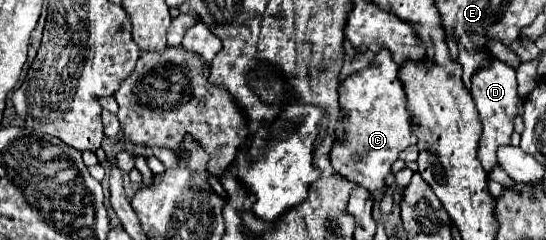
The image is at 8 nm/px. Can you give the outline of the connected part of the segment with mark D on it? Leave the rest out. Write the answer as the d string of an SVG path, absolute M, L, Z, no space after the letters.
M489 56L487 66L483 70L477 70L471 78L471 96L475 98L479 118L483 124L483 134L479 140L479 160L483 168L489 172L497 164L495 150L501 144L509 144L509 138L513 134L513 118L517 116L517 80L515 80L515 68L501 62L499 58Z

